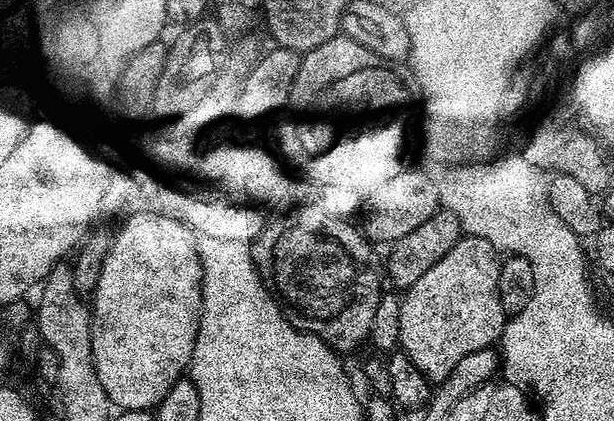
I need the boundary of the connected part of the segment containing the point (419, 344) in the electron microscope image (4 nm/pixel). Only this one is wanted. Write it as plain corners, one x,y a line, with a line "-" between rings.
464,235
437,266
406,289
399,302
399,348
428,380
446,381
465,354
492,347
502,337
505,315
499,297
500,265
500,253
489,241

